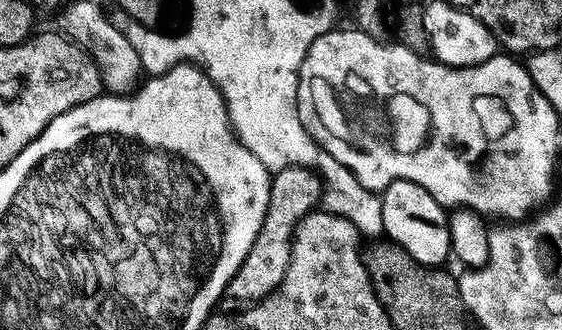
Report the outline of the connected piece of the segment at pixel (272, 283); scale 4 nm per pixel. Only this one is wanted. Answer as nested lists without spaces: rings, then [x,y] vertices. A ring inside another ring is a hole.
[[[287,167],[272,174],[265,221],[261,221],[261,229],[257,233],[257,241],[253,241],[253,249],[245,253],[245,261],[241,261],[237,273],[229,281],[226,290],[228,296],[258,301],[272,295],[283,284],[283,278],[289,269],[291,240],[295,237],[297,225],[320,206],[322,198],[322,180],[305,167]]]

